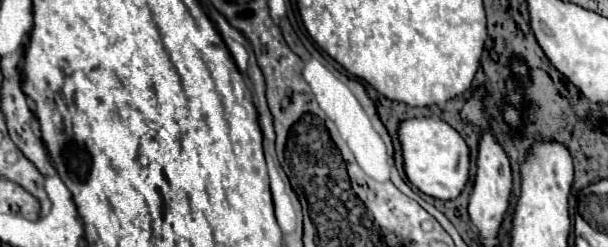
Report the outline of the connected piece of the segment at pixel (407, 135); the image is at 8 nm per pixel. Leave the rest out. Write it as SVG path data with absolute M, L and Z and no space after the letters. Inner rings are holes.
M437 117L407 119L399 125L399 139L403 145L405 173L419 191L435 199L455 199L455 195L463 191L469 181L471 151L463 137L451 125Z

